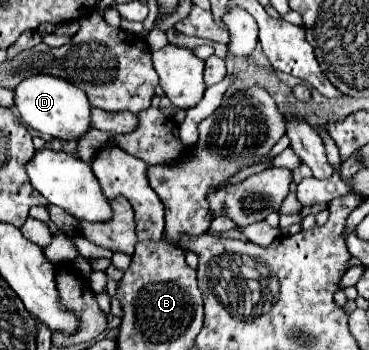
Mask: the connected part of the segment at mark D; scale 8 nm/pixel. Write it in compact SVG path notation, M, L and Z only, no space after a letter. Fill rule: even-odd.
M30 76L16 86L16 108L34 130L58 140L80 140L90 130L90 104L84 90L56 76Z

